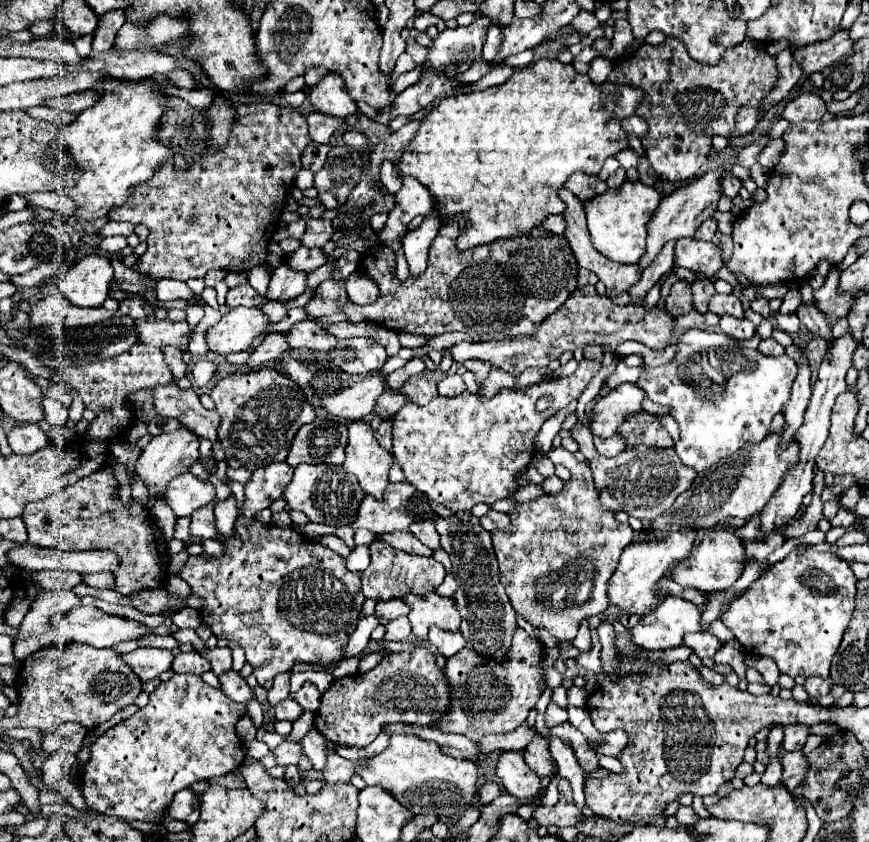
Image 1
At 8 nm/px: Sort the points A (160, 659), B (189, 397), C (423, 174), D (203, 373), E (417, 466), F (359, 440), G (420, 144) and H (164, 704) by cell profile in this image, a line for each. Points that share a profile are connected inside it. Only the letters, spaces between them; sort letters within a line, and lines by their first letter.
A
B
C G
D
E
F
H

